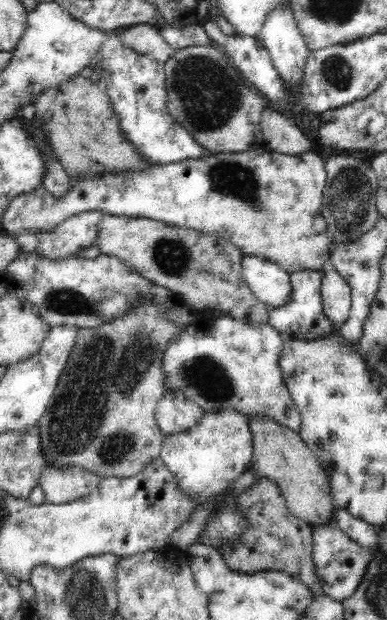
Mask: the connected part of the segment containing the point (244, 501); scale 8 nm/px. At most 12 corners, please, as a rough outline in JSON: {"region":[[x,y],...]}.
{"region":[[260,476],[235,499],[234,572],[278,570],[322,594],[312,525]]}

